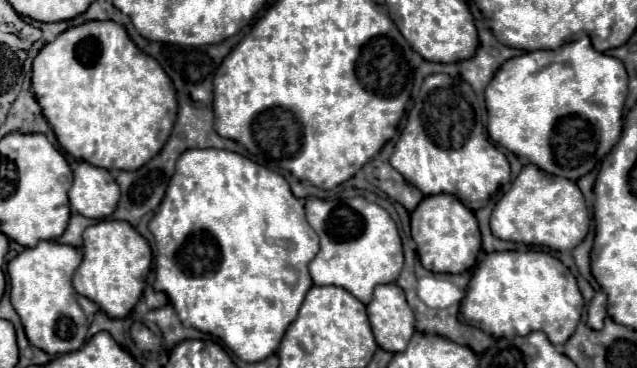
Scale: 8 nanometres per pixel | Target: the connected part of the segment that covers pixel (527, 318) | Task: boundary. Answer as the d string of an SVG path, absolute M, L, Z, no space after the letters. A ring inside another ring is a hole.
M507 250L485 254L477 262L461 302L461 316L467 324L497 338L527 336L541 330L553 344L565 344L579 324L583 304L575 276L561 260L537 250Z

